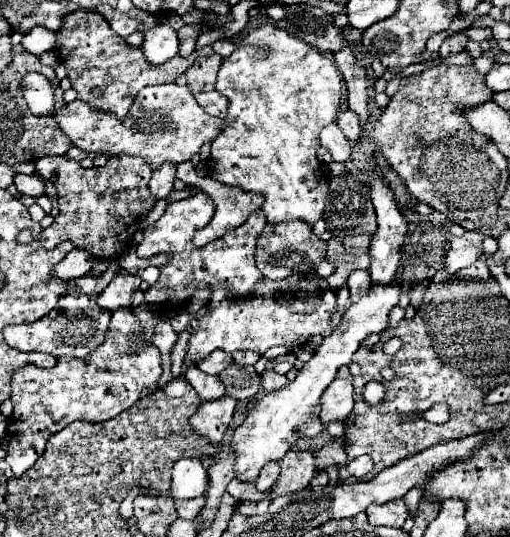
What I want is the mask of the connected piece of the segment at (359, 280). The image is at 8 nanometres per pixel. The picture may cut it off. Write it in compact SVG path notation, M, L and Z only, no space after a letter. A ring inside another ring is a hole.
M357 270L351 272L349 278L349 292L351 292L351 302L357 302L361 296L365 296L365 292L369 292L371 288L371 280L369 280L369 270Z

